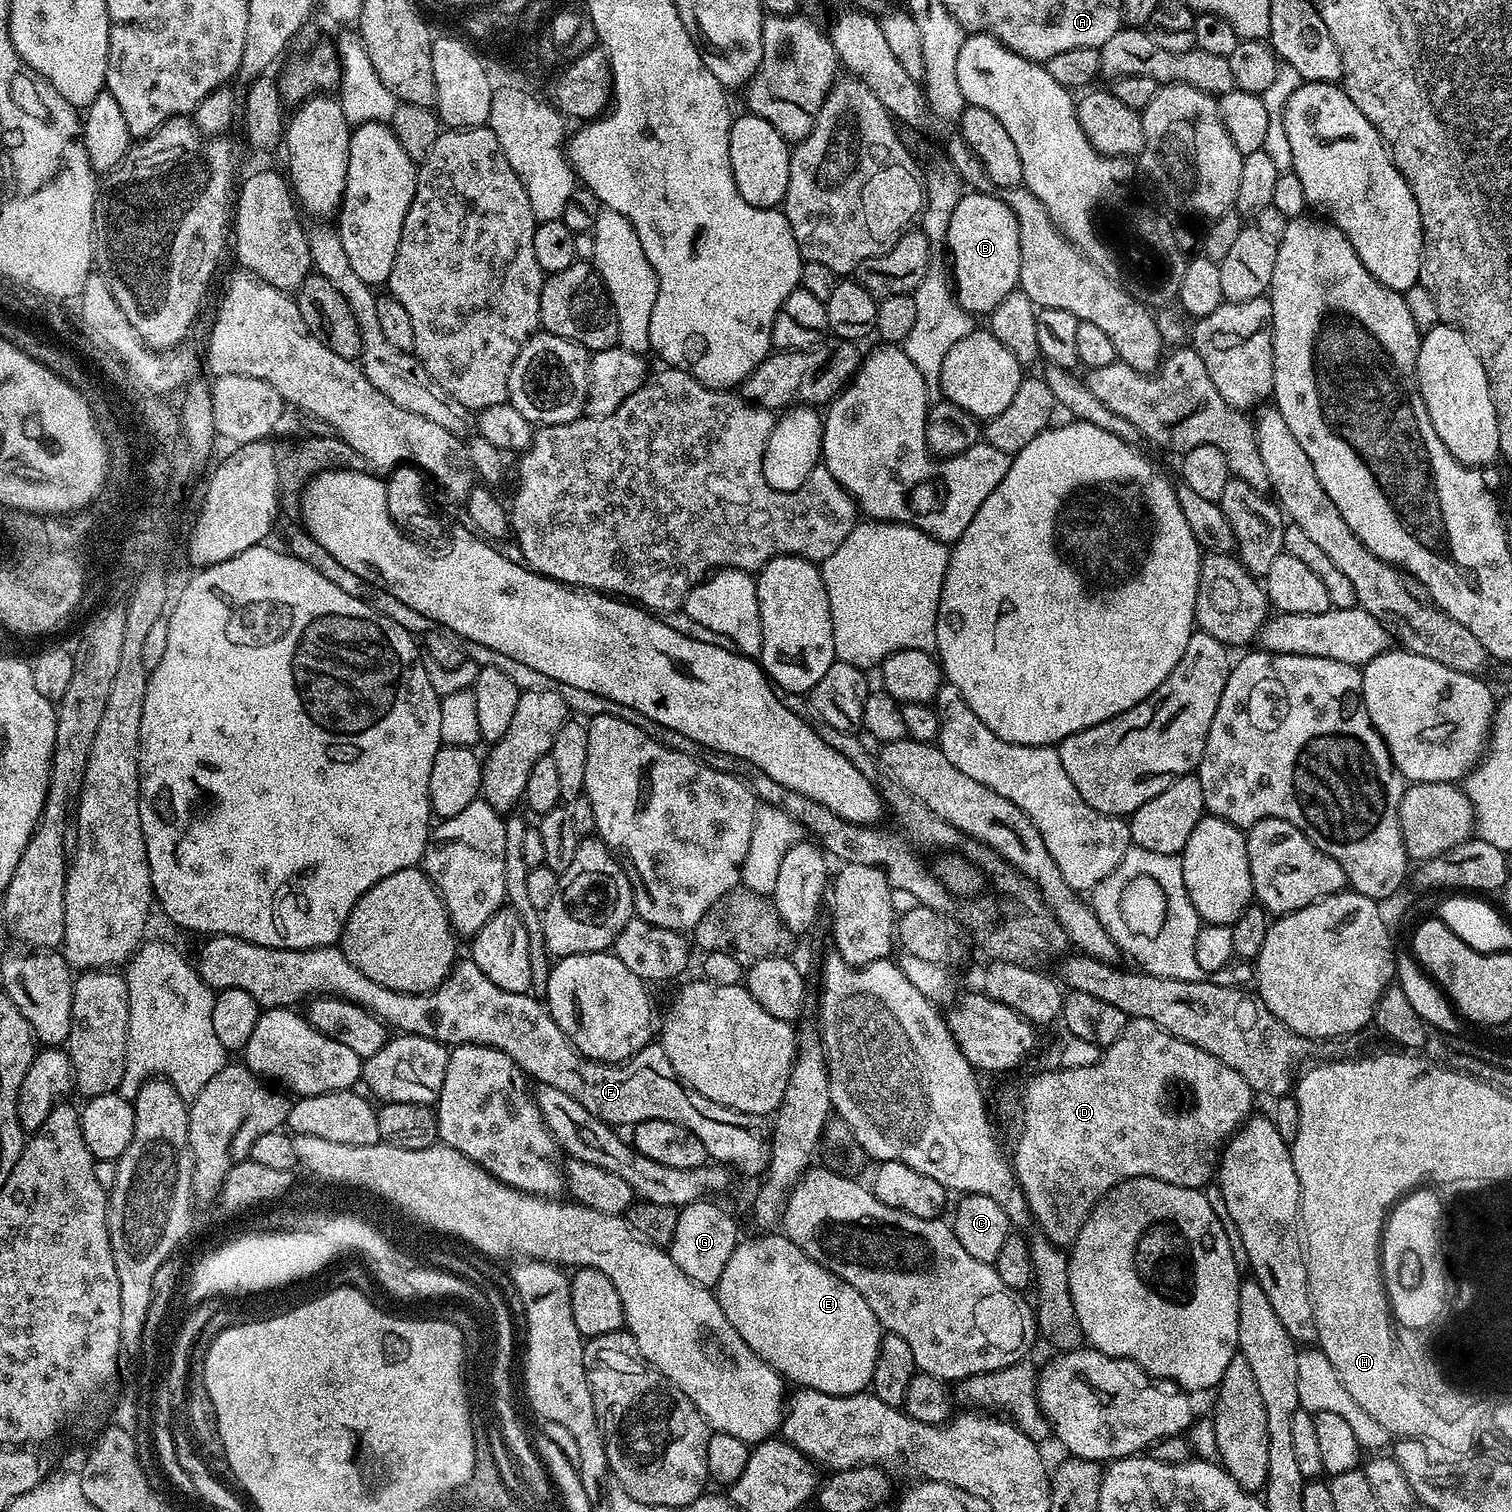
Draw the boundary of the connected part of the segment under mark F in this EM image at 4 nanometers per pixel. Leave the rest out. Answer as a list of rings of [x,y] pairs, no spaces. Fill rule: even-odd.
[[[208,936],[205,941],[194,967],[213,990],[246,990],[264,1010],[296,1006],[305,998],[340,996],[373,1012],[389,1029],[410,1036],[425,1036],[445,1046],[481,1044],[497,1048],[518,1065],[525,1077],[532,1079],[533,1076],[539,1085],[557,1087],[570,1094],[590,1114],[611,1126],[635,1126],[647,1120],[665,1119],[668,1124],[680,1124],[698,1138],[728,1138],[728,1126],[744,1130],[742,1126],[756,1124],[761,1119],[710,1102],[710,1098],[698,1094],[698,1090],[688,1084],[681,1086],[680,1098],[674,1096],[670,1084],[666,1086],[662,1076],[652,1070],[652,1042],[621,1064],[603,1064],[601,1060],[584,1056],[568,1041],[558,1022],[554,1022],[536,996],[498,990],[470,958],[461,959],[434,991],[410,994],[370,982],[366,974],[346,962],[344,953],[336,946],[267,948],[233,936]]]

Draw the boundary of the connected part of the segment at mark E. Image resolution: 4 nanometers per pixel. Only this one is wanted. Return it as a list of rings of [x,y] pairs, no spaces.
[[[803,1252],[794,1258],[794,1262],[784,1270],[784,1272],[732,1272],[732,1324],[742,1333],[746,1346],[754,1350],[766,1363],[772,1365],[774,1371],[780,1373],[785,1381],[796,1383],[800,1388],[813,1388],[822,1394],[834,1394],[835,1396],[854,1396],[857,1392],[865,1391],[871,1385],[874,1374],[874,1362],[878,1358],[878,1346],[882,1329],[874,1310],[866,1302],[866,1298],[854,1286],[850,1286],[846,1281],[839,1280],[832,1275],[830,1270],[821,1268],[809,1260],[807,1254]]]

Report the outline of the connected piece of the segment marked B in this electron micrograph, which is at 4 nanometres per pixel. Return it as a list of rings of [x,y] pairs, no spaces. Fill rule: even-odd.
[[[975,190],[961,195],[954,214],[950,214],[947,244],[955,299],[966,312],[990,314],[1006,294],[1017,291],[1020,283],[1018,222],[1011,206],[999,195]]]

